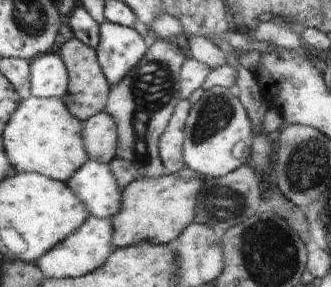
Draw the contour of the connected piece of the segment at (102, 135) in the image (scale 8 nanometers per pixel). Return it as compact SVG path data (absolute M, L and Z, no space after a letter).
M107 111L83 121L84 146L88 159L110 163L119 152L119 125Z

